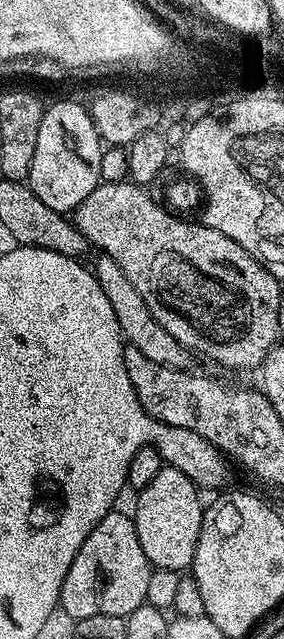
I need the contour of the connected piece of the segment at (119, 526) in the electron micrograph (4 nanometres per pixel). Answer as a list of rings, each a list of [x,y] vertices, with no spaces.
[[[120,509],[109,511],[98,525],[86,537],[82,549],[74,557],[74,565],[70,565],[70,573],[66,573],[66,581],[60,590],[60,607],[75,621],[99,615],[119,615],[126,617],[134,613],[146,601],[146,589],[150,585],[150,573],[154,570],[152,562],[142,553],[142,541],[138,541],[138,529],[135,518],[131,514],[123,515]]]

